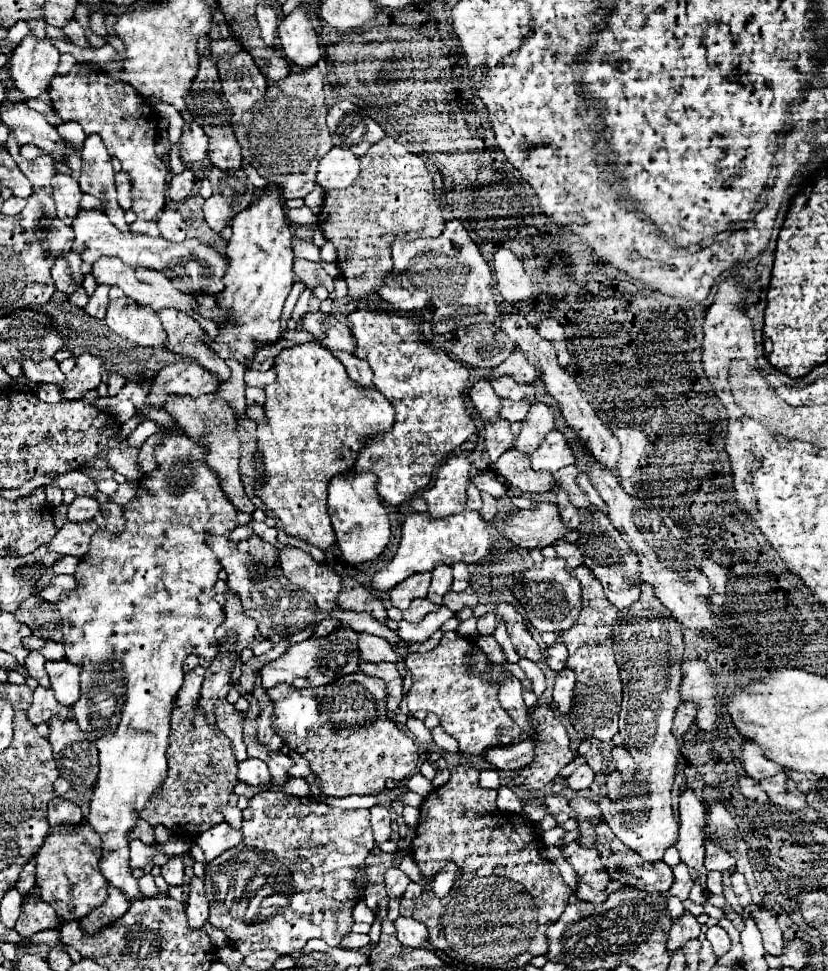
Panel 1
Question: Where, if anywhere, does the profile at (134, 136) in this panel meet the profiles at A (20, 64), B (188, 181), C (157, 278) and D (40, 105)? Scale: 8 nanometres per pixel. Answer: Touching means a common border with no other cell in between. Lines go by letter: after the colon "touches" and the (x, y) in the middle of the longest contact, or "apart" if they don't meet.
A: touches (50, 83)
B: touches (167, 186)
C: apart
D: touches (50, 101)

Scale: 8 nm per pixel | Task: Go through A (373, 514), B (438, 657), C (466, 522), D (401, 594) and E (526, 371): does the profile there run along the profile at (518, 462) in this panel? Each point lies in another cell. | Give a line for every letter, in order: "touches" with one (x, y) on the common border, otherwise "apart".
A: apart
B: apart
C: apart
D: apart
E: apart

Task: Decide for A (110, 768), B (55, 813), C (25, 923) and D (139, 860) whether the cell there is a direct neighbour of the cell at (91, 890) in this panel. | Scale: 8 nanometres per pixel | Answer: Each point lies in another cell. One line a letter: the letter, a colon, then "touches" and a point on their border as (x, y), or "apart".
A: touches (102, 851)
B: touches (67, 825)
C: touches (52, 908)
D: apart

